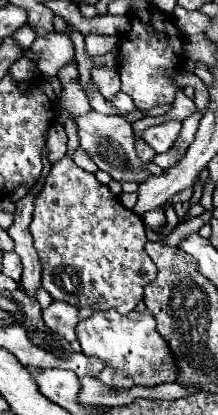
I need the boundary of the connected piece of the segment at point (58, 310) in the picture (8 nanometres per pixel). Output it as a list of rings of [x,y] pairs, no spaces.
[[[52,302],[44,312],[44,322],[50,330],[54,330],[56,334],[60,334],[62,338],[66,338],[68,342],[76,340],[74,328],[78,324],[78,310],[70,304],[62,304],[62,302]]]

